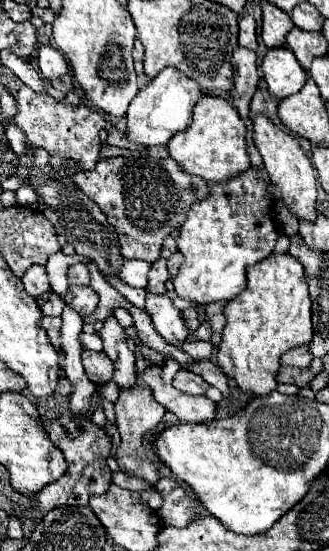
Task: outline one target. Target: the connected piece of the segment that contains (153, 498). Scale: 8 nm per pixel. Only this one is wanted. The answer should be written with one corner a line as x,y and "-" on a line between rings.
155,488
143,490
143,492
141,492
141,500
143,500
145,506
149,506
149,508
153,508
153,510
157,510
157,508
163,504
163,502
161,502
163,498
159,496
159,492
157,492

